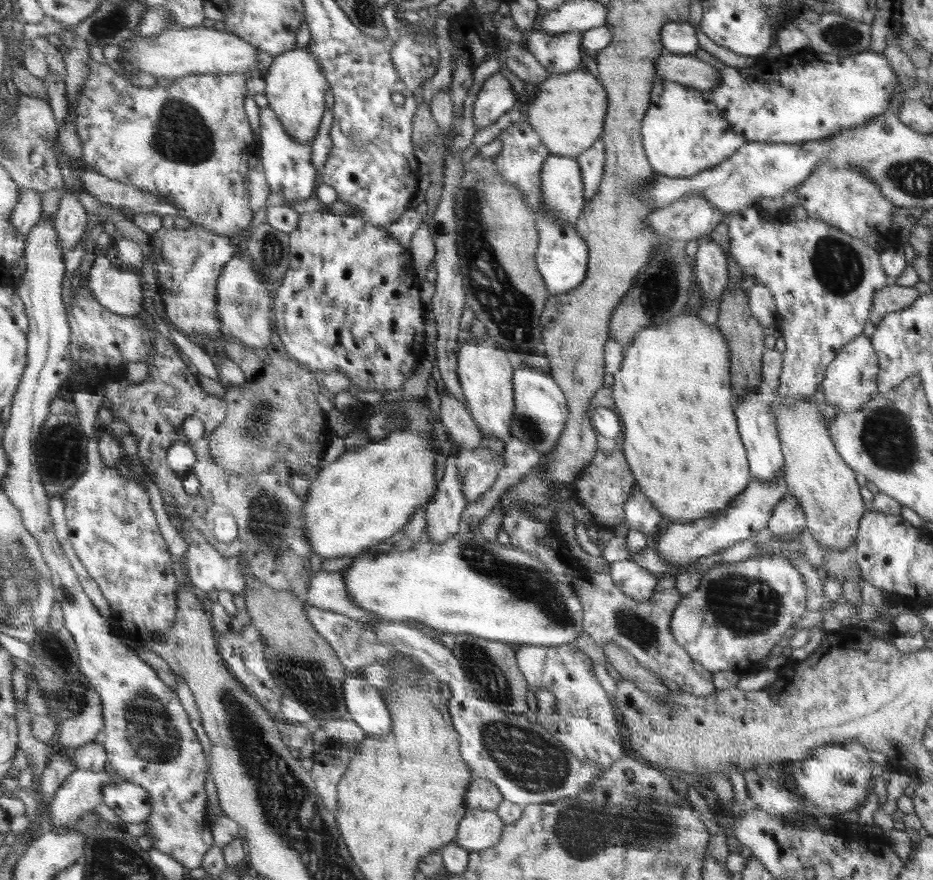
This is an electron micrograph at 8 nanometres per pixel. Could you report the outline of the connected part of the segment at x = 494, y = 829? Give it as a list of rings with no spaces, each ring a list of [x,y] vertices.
[[[474,809],[461,822],[457,843],[468,852],[493,849],[501,840],[504,826],[495,810]]]

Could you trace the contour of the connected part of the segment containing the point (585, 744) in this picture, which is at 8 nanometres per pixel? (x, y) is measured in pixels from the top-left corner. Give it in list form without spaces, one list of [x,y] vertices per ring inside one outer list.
[[[521,645],[517,652],[517,663],[528,680],[530,699],[534,698],[539,688],[549,688],[556,697],[554,714],[548,717],[534,715],[538,724],[556,735],[570,754],[582,759],[582,762],[592,762],[603,771],[627,756],[616,710],[612,708],[610,698],[600,683],[592,676],[592,658],[578,652],[572,645]]]

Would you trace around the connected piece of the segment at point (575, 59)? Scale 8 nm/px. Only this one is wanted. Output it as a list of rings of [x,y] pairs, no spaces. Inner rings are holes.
[[[533,31],[526,40],[525,47],[550,75],[564,74],[583,66],[580,43],[584,34],[580,31],[562,34]]]

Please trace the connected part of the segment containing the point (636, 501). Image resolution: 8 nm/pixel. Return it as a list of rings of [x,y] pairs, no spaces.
[[[639,490],[624,502],[624,511],[629,528],[647,535],[656,531],[659,523],[664,519],[660,511],[653,507],[651,500]]]

